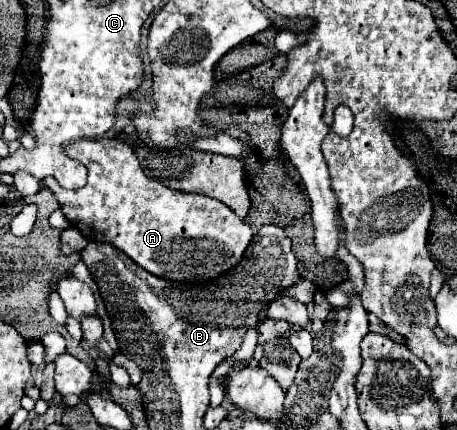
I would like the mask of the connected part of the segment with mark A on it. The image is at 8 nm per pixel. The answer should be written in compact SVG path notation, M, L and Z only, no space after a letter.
M110 138L78 140L68 146L68 154L88 168L88 184L80 190L66 190L50 176L44 182L54 192L70 224L76 226L88 240L108 242L128 254L128 258L132 258L146 272L176 282L208 282L232 270L242 260L242 254L254 236L252 228L218 200L200 194L176 192L158 180L146 178L132 148L126 142Z

